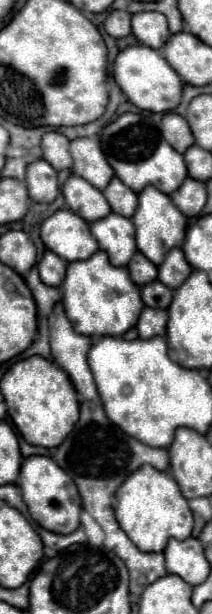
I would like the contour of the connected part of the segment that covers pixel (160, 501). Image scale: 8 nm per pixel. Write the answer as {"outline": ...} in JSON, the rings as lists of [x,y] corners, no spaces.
{"outline":[[[144,465],[136,469],[128,479],[118,487],[116,491],[116,509],[114,509],[116,521],[122,527],[122,531],[140,547],[140,551],[146,553],[160,553],[164,551],[168,539],[188,539],[194,527],[192,511],[188,507],[188,501],[182,497],[176,481],[150,465]]]}

